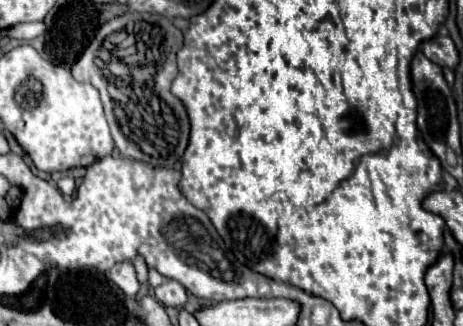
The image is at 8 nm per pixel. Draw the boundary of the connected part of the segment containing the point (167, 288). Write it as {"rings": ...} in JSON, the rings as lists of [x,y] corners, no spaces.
{"rings":[[[164,279],[164,283],[158,285],[154,291],[156,291],[156,299],[158,299],[162,305],[166,305],[166,307],[176,307],[176,309],[180,309],[180,307],[184,307],[184,303],[188,301],[186,289],[184,289],[178,281],[174,281],[174,279]]]}

